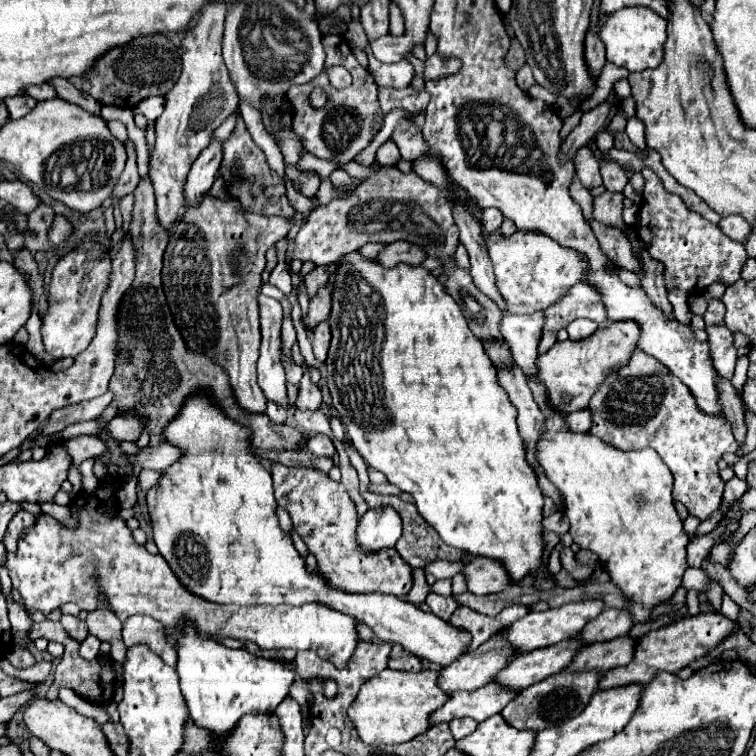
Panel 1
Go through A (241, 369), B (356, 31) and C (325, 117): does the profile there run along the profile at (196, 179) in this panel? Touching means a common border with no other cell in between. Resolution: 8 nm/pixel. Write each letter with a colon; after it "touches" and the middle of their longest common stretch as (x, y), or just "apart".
A: touches (199, 200)
B: apart
C: apart

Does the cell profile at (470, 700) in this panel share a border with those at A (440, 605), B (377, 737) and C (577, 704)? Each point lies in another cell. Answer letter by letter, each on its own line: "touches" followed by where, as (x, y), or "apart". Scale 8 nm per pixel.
A: apart
B: touches (436, 709)
C: touches (510, 701)

